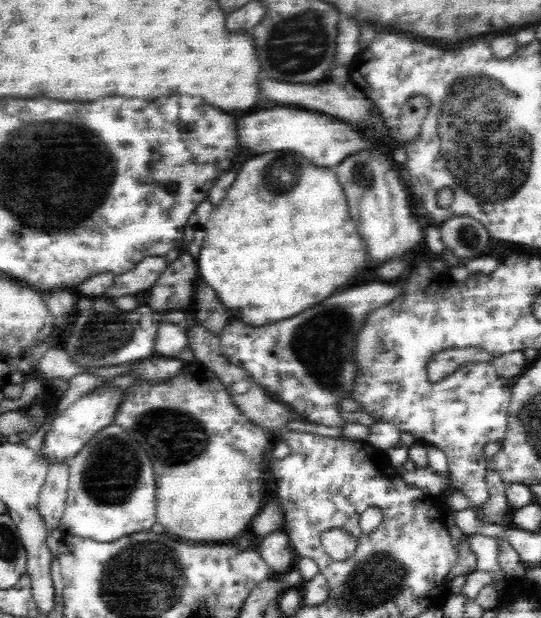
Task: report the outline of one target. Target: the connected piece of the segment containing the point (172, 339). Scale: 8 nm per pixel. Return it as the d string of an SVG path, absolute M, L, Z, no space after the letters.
M164 321L159 323L155 340L155 352L158 357L178 359L178 356L180 356L180 352L182 352L184 348L188 347L187 344L187 332L185 331L185 327L183 324Z

